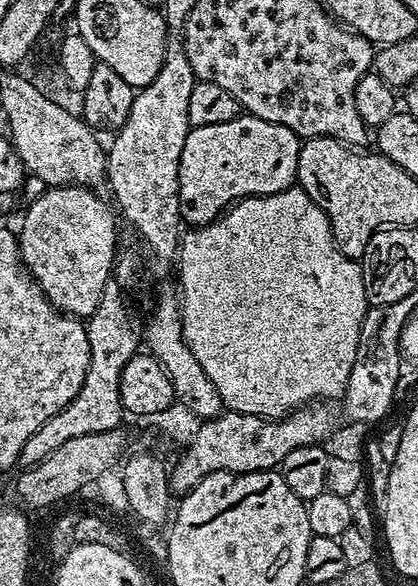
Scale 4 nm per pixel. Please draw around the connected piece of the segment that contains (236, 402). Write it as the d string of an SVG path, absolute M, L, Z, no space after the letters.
M292 188L276 194L262 194L256 198L240 198L209 225L188 229L179 243L177 274L178 270L183 339L189 344L189 352L197 356L197 364L205 368L205 376L213 380L213 388L217 388L227 410L278 420L304 404L311 404L316 400L331 400L327 398L338 399L345 392L349 384L349 372L353 372L353 360L357 356L363 318L369 309L363 283L363 267L356 259L340 252L333 240L333 232L325 212L306 192Z

